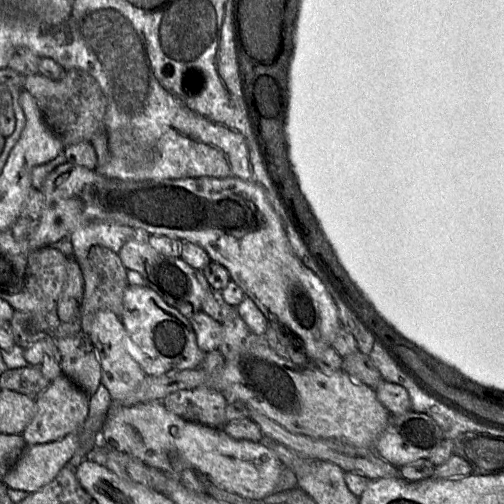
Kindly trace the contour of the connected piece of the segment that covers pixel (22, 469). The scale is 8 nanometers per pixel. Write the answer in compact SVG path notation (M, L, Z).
M80 430L57 441L27 446L2 482L9 488L28 493L36 492L49 484L77 452L79 432Z

